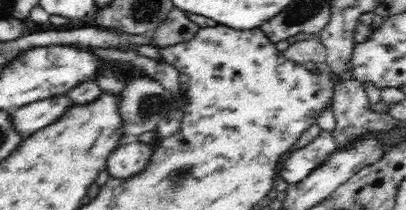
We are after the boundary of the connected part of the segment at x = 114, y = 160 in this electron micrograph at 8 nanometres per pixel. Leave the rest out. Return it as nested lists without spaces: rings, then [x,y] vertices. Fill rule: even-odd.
[[[125,141],[106,160],[109,178],[128,179],[139,174],[149,164],[154,149],[155,145]]]

